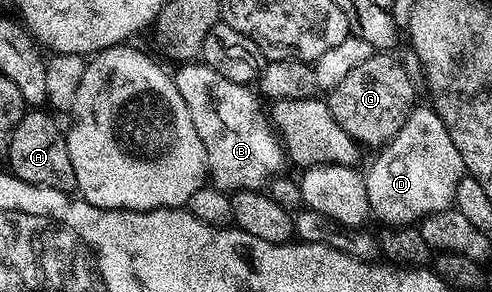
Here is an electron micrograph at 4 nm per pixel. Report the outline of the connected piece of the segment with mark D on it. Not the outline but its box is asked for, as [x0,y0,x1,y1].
[363,104,466,228]

